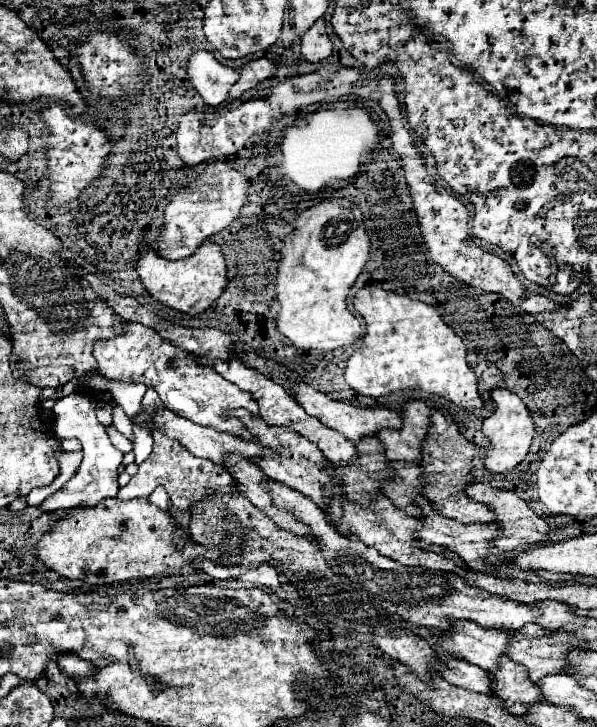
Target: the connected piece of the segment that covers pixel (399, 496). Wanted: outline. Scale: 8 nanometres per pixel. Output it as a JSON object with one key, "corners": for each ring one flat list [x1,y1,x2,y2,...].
{"corners":[[391,462,391,470,395,470,399,482,387,482,387,486,383,486,383,494,393,502,395,508,403,510,409,516,419,518,421,510,411,502,411,498,415,494,421,494,421,470,419,464,411,464,411,462]]}

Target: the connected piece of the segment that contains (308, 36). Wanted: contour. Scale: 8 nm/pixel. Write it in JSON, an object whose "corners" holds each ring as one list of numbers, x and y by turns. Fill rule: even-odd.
{"corners":[[325,20,315,22,301,38,301,52,307,62,323,62,333,54,333,44,327,36]]}

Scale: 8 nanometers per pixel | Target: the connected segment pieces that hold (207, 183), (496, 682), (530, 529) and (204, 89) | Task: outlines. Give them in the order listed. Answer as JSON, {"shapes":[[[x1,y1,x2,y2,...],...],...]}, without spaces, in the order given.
{"shapes":[[[223,162,207,164,205,170,189,186,181,188,167,204,163,214,163,232,153,246,155,252,165,260,191,256,201,242,227,228,239,216,243,204,247,204,247,178]],[[507,656,499,660,499,670,491,674,491,690,503,702,503,706,519,704,535,704,541,702,539,688,527,678,527,670]],[[473,482,473,484,467,486,465,494,471,496,471,500,475,500,475,502,487,504,487,506,495,512,493,522,501,528,501,532,497,534,497,538,493,540,493,544,495,544,499,550,507,550,507,552,523,552,523,550,535,546,537,542,547,540,547,534,551,534,551,528,547,526,547,520,545,520,545,518,539,518,539,516,527,506,527,502,519,498,517,492,497,490,497,488,493,488,493,486,487,486,487,484,475,484,475,482]],[[197,50,189,58,189,80,205,104,219,106,229,100,229,90,239,80,239,74,219,64,211,52]]]}

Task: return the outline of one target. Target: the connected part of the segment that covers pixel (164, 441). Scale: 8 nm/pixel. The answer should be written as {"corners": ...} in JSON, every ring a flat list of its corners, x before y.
{"corners":[[153,430,153,440,155,440,153,452,139,466,139,472,131,478,131,482,127,486,119,488,119,494,117,494,119,500,147,498,157,486,163,486,175,508,189,510,197,500,205,500,209,494,233,494,235,492,233,478,223,466,207,462,203,458,195,458,179,442,167,438,159,430]]}

